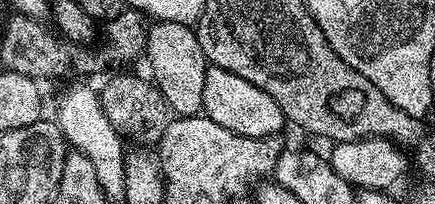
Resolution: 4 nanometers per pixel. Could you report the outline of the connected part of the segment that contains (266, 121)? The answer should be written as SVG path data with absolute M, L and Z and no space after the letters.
M209 65L205 70L201 107L204 116L219 123L219 127L227 127L227 131L244 137L271 137L280 134L280 129L287 125L279 111L279 103L275 103L267 91L259 91L253 83L215 65Z

